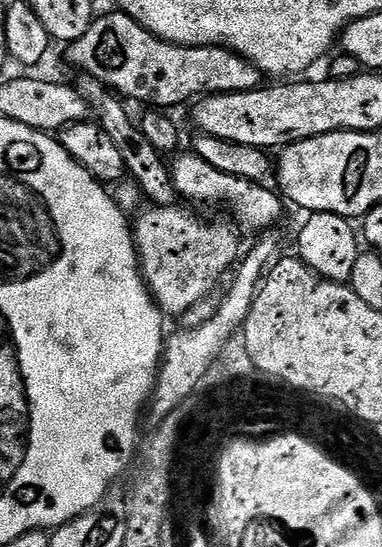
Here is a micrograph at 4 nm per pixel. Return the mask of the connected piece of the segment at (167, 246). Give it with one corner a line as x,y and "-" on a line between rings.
148,206
134,220
140,275
143,276
148,291
152,293
153,300
159,304
161,313
176,318
183,317
185,312
201,303
219,282
220,275
237,263
242,252
230,225
207,224
180,207

